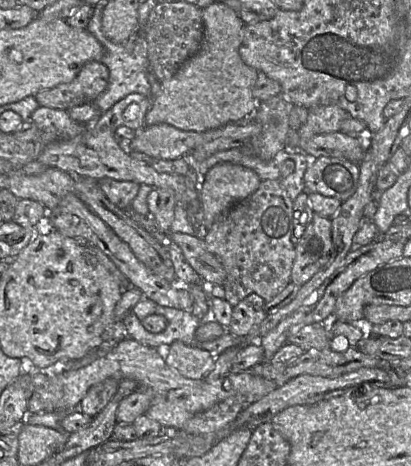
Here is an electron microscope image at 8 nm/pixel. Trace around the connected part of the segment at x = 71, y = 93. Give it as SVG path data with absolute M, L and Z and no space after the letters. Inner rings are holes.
M101 61L87 62L69 83L44 89L34 95L40 106L69 110L93 102L108 86L109 69Z

